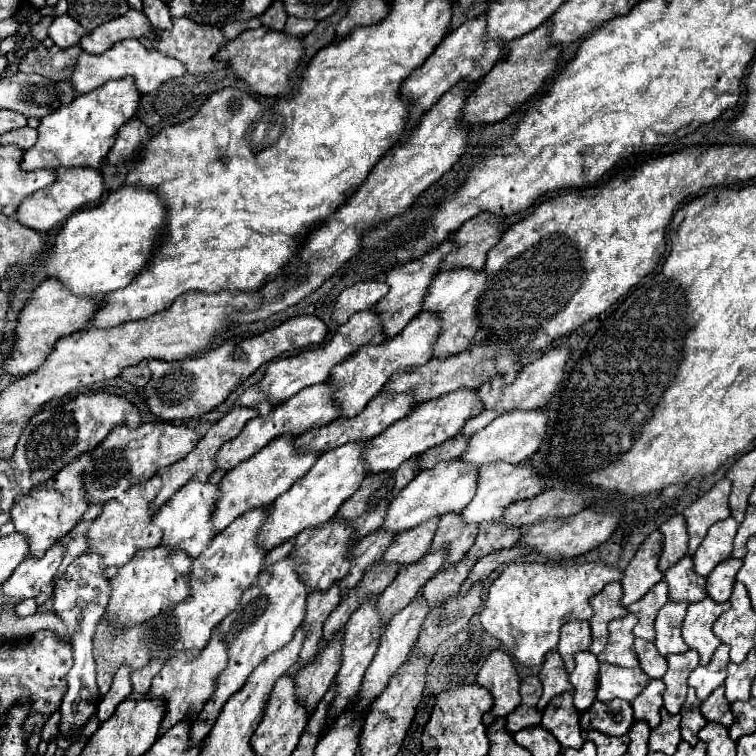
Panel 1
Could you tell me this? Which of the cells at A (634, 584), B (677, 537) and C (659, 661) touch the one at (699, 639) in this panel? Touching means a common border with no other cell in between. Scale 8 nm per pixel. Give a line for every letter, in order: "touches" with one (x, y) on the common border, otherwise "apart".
A: apart
B: apart
C: apart

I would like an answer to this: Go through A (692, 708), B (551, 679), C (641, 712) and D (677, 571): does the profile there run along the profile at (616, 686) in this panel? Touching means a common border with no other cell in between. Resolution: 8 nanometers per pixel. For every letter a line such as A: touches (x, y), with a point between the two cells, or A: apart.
A: apart
B: apart
C: touches (641, 690)
D: apart

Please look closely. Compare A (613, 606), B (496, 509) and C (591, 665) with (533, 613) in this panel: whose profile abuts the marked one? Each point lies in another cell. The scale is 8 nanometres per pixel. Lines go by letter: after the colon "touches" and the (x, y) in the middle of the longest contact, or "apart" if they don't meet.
A: touches (598, 593)
B: apart
C: apart

